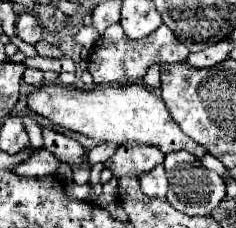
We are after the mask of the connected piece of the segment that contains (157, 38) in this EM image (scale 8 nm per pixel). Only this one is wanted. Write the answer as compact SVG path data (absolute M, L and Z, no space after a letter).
M119 24L119 27L114 25L96 41L90 59L88 59L88 71L94 77L96 85L114 85L114 83L122 83L122 81L130 81L130 79L142 79L146 75L146 69L152 63L178 63L184 61L188 57L188 47L184 43L180 43L176 39L176 35L166 27L158 27L158 31L154 31L152 35L144 37L144 39L128 39L124 35L124 31Z

